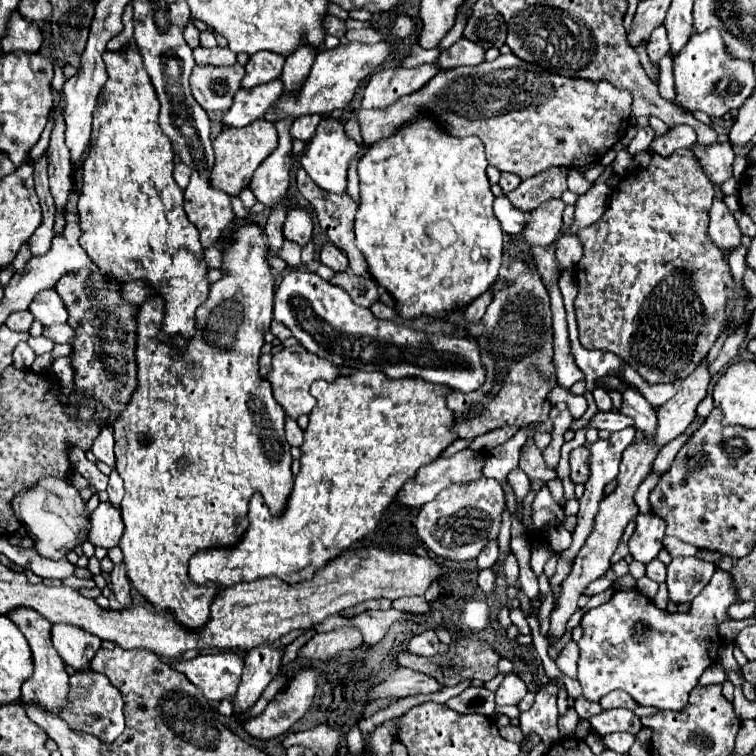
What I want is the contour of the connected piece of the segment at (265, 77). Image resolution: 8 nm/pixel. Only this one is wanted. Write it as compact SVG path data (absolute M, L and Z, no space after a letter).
M256 52L250 56L246 68L246 76L242 78L242 88L254 88L258 84L280 78L284 66L284 58L274 52Z

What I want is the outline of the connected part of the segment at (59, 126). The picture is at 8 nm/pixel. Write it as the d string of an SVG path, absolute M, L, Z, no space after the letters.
M56 118L56 126L52 130L50 146L48 146L48 178L50 178L50 192L54 196L56 204L56 224L54 224L54 234L62 232L66 226L64 212L66 212L66 202L68 194L72 190L72 162L70 162L70 150L64 144L64 118Z

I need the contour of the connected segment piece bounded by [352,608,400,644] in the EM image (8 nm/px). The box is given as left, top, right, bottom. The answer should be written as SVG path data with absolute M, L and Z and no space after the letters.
M366 610L352 618L352 624L362 632L362 638L366 644L376 644L380 638L388 632L390 624L400 618L400 612L396 610Z

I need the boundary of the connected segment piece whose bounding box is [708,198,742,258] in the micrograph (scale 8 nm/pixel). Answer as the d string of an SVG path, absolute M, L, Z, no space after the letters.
M714 198L710 210L708 210L708 216L710 216L710 228L708 228L708 234L712 238L712 242L722 250L724 258L728 258L728 250L738 246L740 244L740 228L732 216L732 212L728 210L728 206Z

